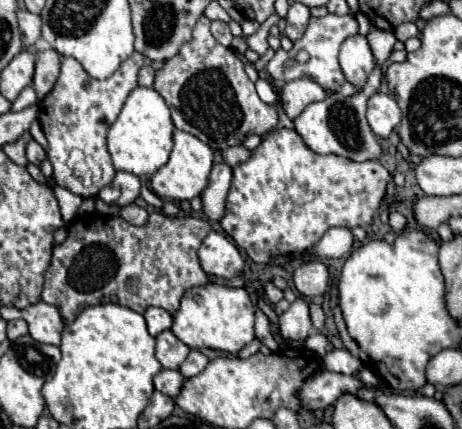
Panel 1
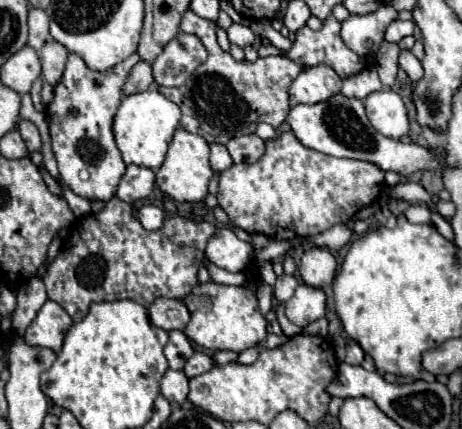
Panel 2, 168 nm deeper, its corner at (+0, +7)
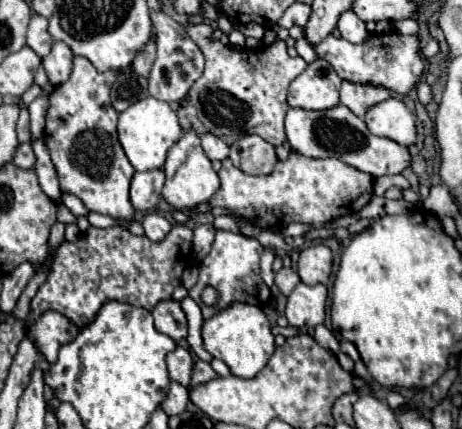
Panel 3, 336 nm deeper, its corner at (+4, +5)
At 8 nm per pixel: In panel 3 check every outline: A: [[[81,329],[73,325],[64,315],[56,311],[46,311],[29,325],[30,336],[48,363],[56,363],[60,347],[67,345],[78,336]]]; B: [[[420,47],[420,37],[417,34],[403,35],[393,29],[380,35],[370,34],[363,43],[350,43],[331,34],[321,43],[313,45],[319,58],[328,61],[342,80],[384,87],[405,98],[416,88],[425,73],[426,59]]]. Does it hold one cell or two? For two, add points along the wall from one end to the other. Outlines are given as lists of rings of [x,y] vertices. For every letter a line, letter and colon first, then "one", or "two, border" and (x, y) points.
A: one
B: one

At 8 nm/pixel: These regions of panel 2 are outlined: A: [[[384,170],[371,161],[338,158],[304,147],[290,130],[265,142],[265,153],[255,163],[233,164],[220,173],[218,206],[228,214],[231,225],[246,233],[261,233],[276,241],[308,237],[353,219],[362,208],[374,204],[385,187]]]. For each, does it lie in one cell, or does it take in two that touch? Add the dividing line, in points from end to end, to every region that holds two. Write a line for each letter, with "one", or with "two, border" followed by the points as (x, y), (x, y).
A: one

